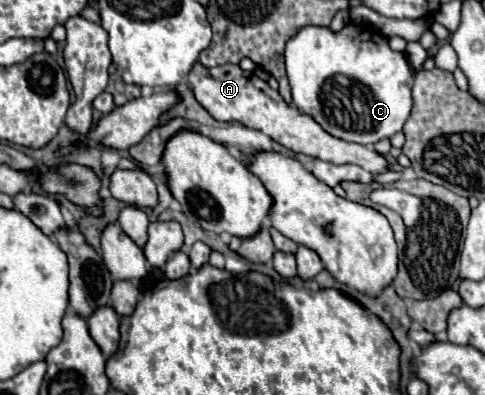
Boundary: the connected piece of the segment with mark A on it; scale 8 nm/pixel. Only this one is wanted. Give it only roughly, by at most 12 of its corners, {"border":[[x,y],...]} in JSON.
{"border":[[236,64],[188,74],[196,100],[222,122],[284,148],[372,174],[388,162],[338,140]]}

